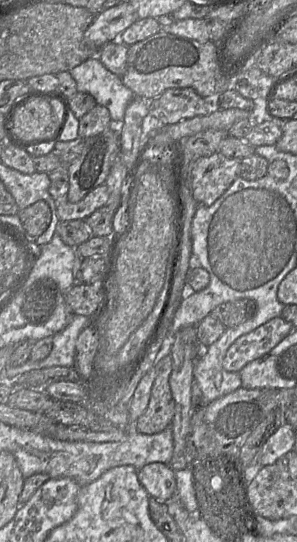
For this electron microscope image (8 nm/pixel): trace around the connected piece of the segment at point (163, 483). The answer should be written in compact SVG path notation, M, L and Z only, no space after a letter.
M150 463L138 470L138 480L150 497L168 502L176 493L174 472L168 464Z

